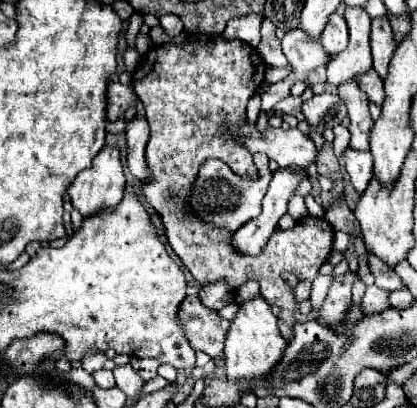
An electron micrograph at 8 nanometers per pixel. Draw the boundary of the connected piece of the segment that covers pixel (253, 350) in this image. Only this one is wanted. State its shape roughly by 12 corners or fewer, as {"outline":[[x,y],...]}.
{"outline":[[262,295],[238,303],[224,343],[230,381],[264,379],[286,339]]}

